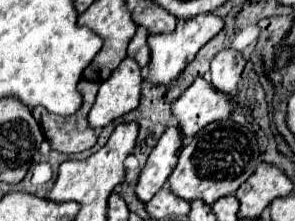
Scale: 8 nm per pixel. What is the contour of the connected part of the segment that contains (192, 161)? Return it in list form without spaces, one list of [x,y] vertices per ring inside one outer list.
[[[223,119],[209,123],[195,137],[183,141],[179,163],[169,175],[167,183],[173,195],[185,201],[199,199],[211,205],[225,195],[233,195],[239,189],[239,185],[251,177],[257,165],[259,147],[255,133],[231,119]]]

